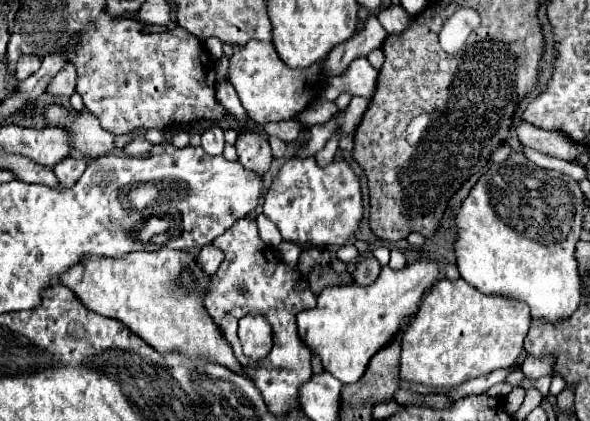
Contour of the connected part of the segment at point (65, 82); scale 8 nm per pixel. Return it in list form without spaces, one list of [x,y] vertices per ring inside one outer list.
[[[67,63],[59,71],[59,75],[53,77],[47,91],[53,95],[73,95],[75,93],[75,79],[77,79],[77,71],[75,71],[73,63]]]

